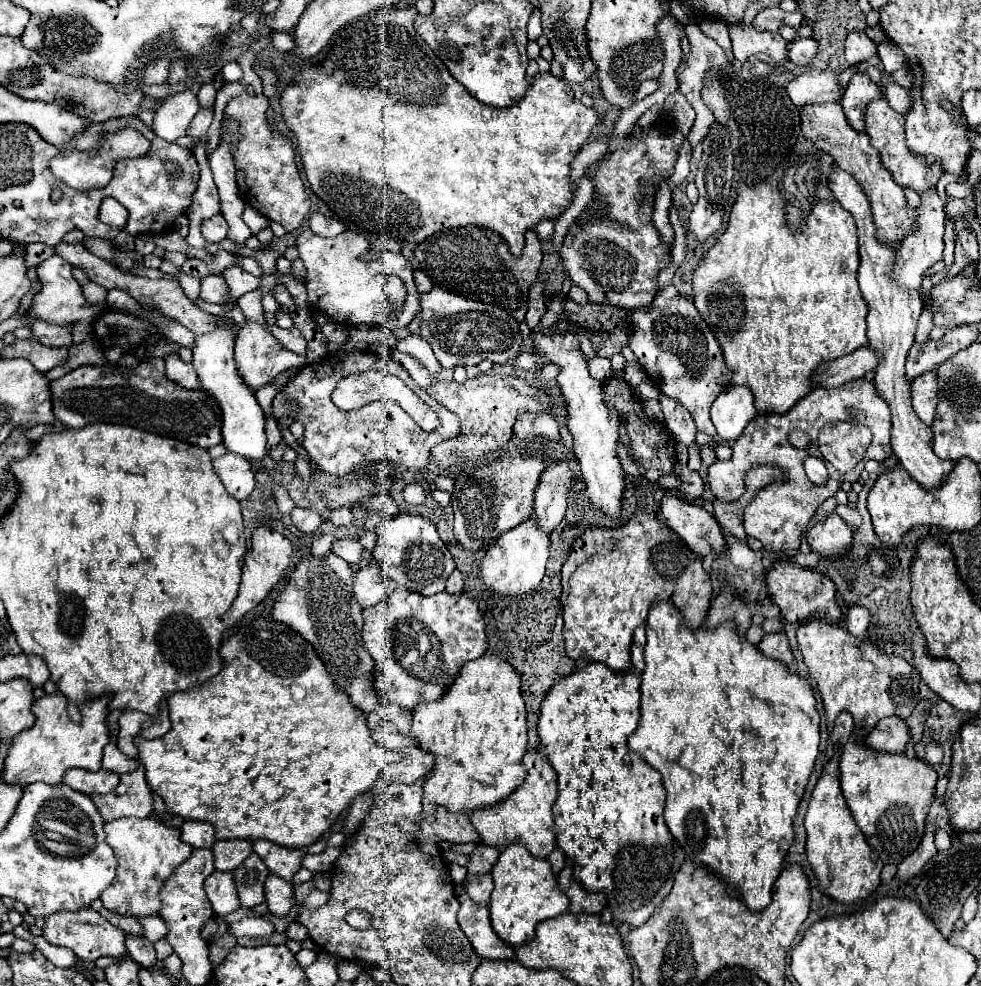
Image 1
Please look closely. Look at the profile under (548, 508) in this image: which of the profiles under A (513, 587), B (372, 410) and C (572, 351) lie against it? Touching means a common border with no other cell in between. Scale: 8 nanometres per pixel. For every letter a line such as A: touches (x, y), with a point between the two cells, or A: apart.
A: touches (538, 525)
B: apart
C: touches (577, 469)

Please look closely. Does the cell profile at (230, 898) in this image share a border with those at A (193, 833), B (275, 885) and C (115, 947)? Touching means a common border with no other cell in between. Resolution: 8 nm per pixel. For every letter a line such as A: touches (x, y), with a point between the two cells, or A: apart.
A: apart
B: apart
C: apart

